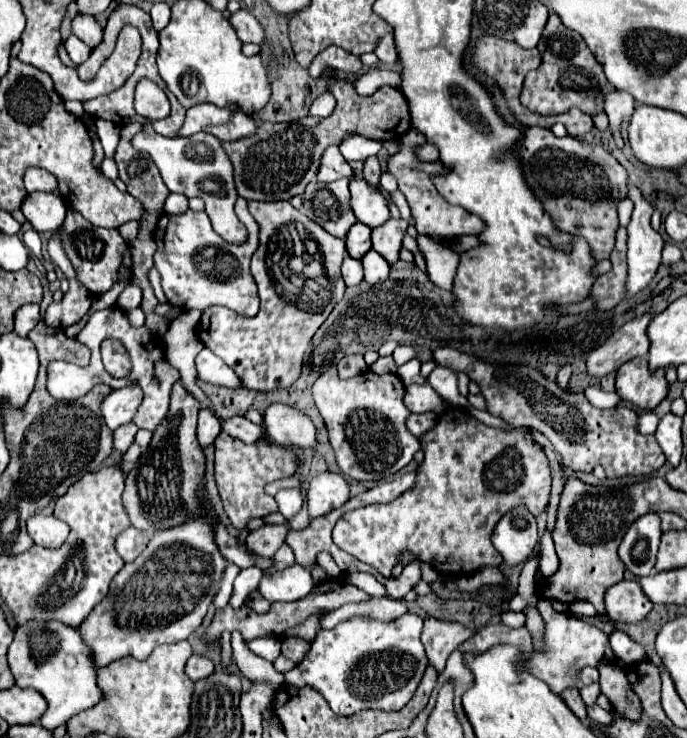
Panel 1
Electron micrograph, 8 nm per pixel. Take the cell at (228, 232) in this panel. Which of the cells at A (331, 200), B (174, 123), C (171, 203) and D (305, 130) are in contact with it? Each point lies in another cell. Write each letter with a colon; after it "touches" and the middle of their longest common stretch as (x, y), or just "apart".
A: apart
B: touches (161, 133)
C: touches (180, 193)
D: touches (232, 168)

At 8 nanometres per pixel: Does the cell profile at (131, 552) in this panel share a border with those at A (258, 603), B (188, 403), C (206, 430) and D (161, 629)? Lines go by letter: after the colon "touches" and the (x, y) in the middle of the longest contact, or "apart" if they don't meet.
A: apart
B: touches (139, 528)
C: apart
D: touches (140, 553)

